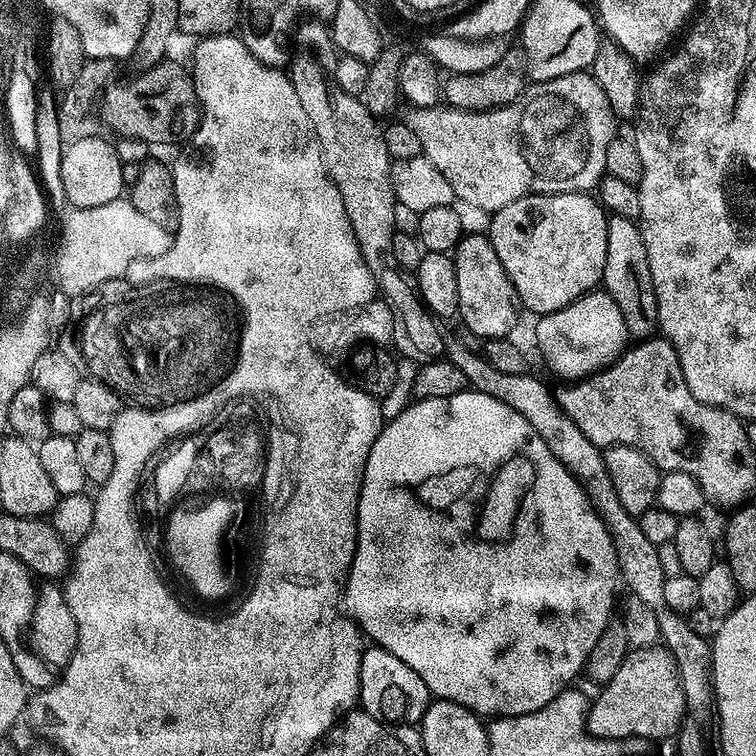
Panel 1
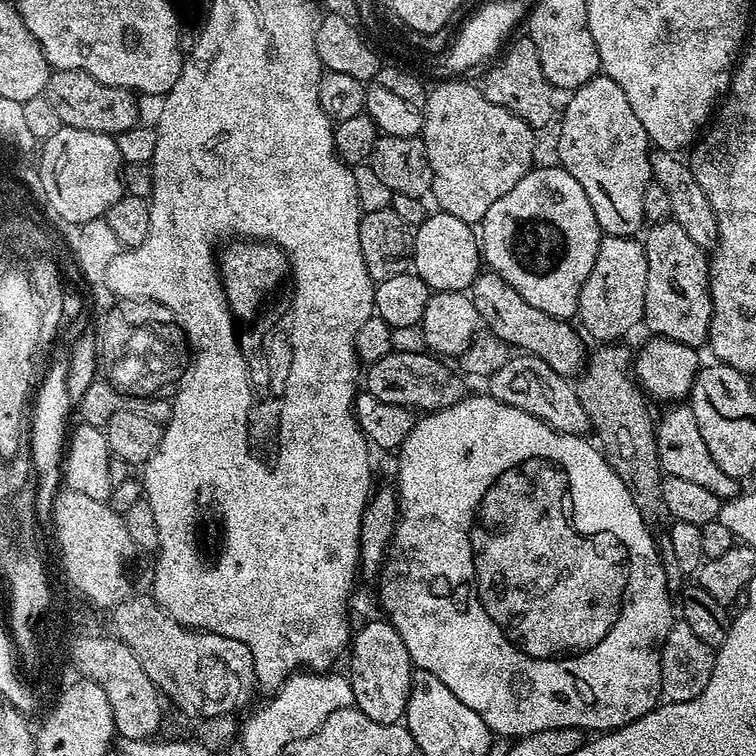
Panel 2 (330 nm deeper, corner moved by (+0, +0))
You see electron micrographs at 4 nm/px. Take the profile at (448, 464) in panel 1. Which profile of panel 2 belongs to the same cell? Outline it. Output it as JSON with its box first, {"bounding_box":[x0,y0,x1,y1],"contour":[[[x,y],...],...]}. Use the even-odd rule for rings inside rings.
{"bounding_box":[379,394,674,738],"contour":[[[468,394],[457,404],[451,404],[437,412],[421,415],[417,419],[416,425],[410,430],[406,442],[398,450],[400,461],[396,464],[394,487],[400,502],[400,514],[396,522],[396,532],[392,536],[388,555],[384,561],[382,579],[379,581],[379,584],[381,583],[379,607],[388,623],[394,626],[394,630],[398,630],[402,642],[406,642],[406,650],[410,654],[413,665],[419,671],[434,674],[434,678],[438,678],[438,682],[442,682],[442,686],[446,686],[454,693],[454,698],[458,698],[458,702],[470,706],[470,710],[474,710],[474,714],[478,714],[478,718],[482,718],[482,722],[486,722],[490,731],[500,738],[519,738],[538,734],[538,730],[558,730],[559,728],[578,728],[587,730],[589,733],[592,731],[592,734],[603,734],[642,718],[647,712],[654,711],[662,700],[660,694],[662,690],[660,655],[666,642],[666,634],[674,623],[674,617],[672,617],[672,612],[674,616],[674,600],[667,588],[666,573],[657,548],[657,537],[648,529],[649,521],[638,510],[638,506],[634,506],[634,498],[630,498],[630,490],[626,490],[626,482],[622,482],[622,478],[618,478],[618,474],[614,474],[614,470],[608,465],[608,459],[604,457],[603,452],[591,439],[589,440],[583,435],[556,432],[550,425],[544,424],[543,421],[532,417],[526,411],[507,405],[506,402],[498,401],[492,395],[472,396],[472,394]]]}

